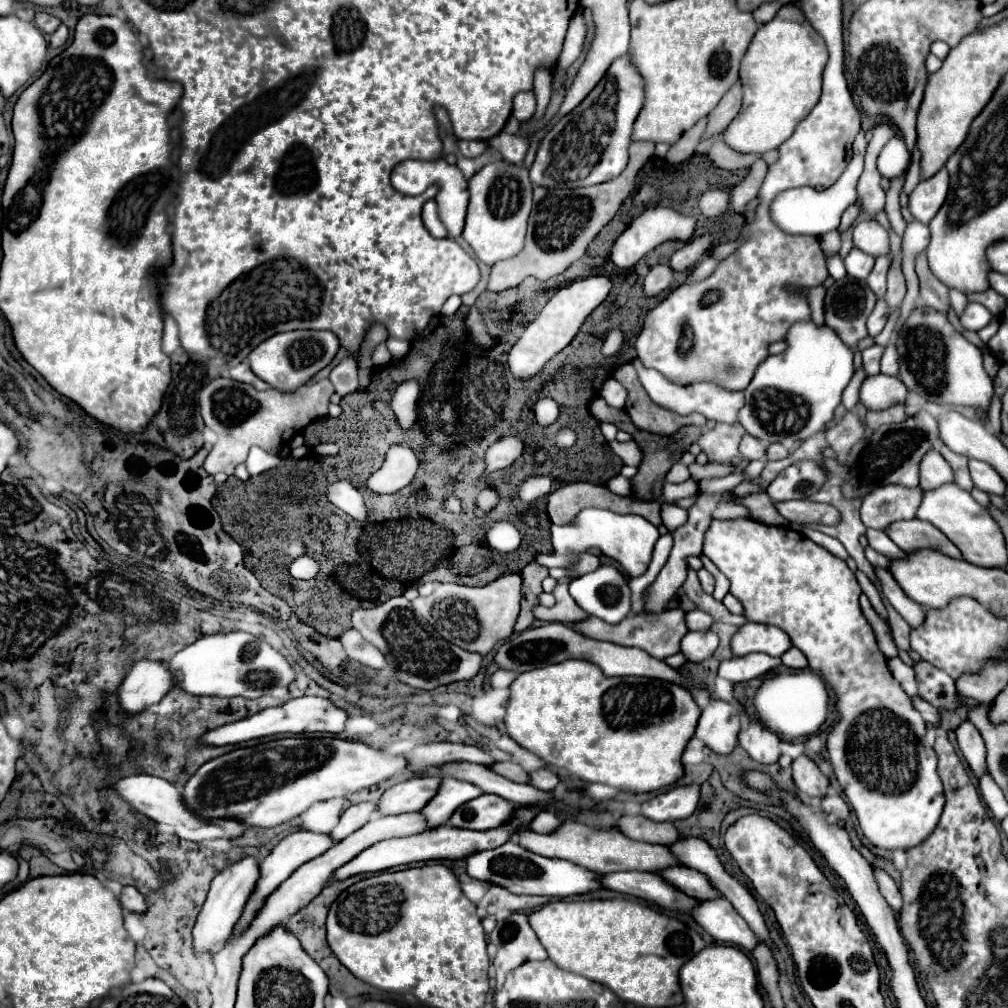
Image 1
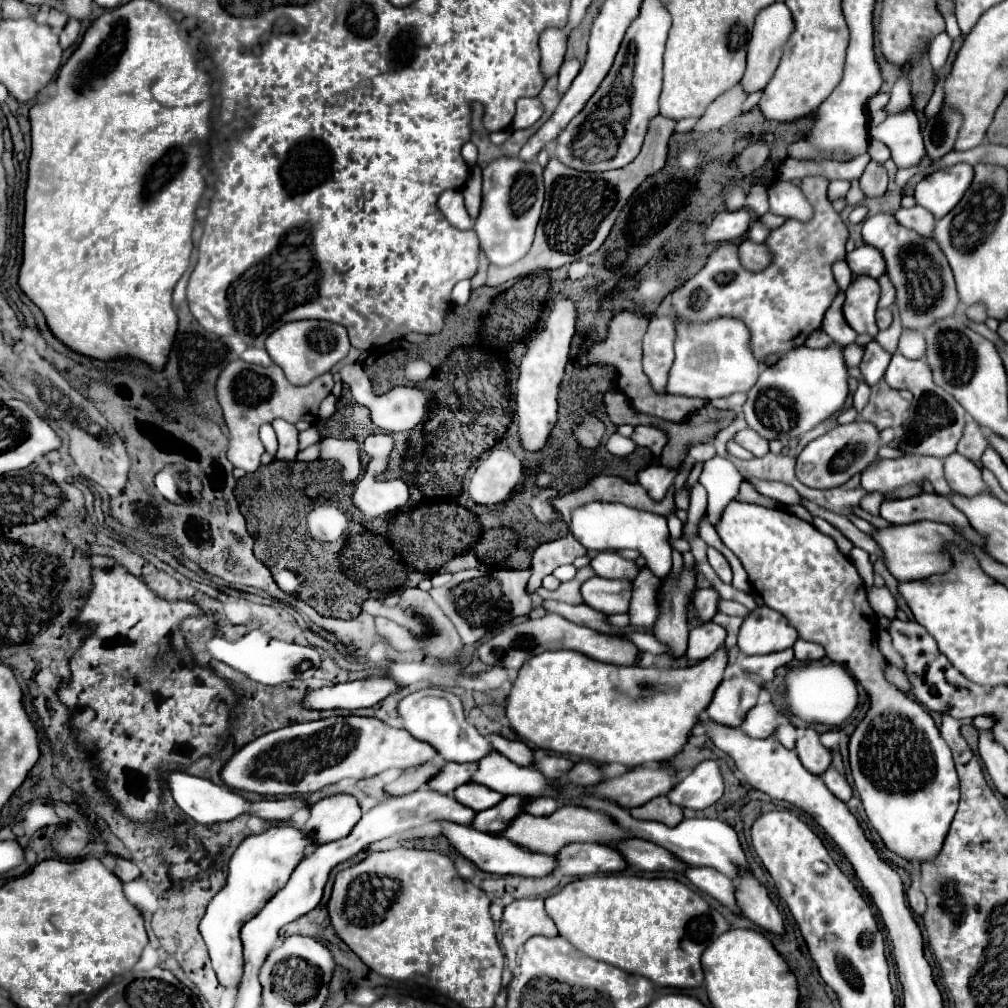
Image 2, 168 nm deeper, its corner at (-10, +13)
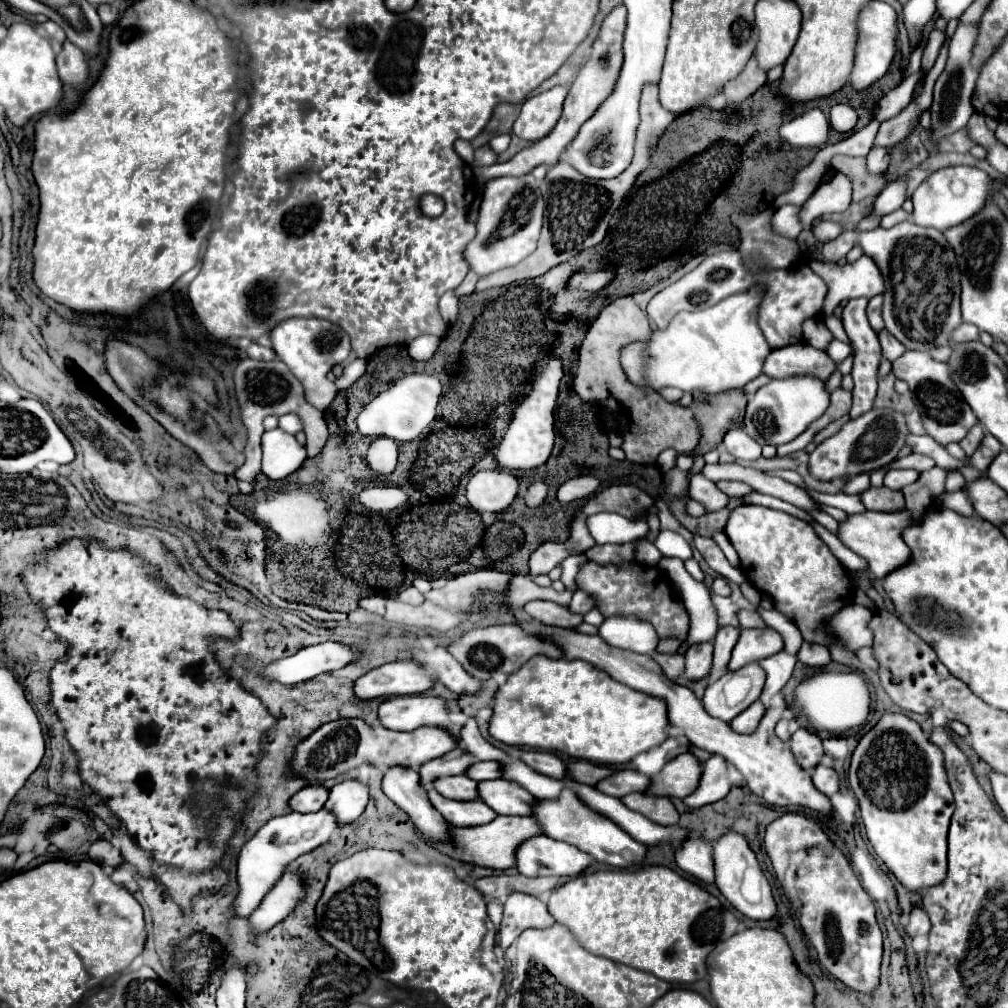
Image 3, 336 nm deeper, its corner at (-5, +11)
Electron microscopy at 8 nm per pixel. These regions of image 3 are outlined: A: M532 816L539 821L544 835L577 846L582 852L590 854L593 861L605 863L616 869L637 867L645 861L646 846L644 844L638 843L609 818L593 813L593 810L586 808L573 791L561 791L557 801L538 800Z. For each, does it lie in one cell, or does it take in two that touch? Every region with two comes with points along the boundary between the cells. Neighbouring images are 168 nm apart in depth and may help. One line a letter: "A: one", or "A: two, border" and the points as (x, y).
A: one

